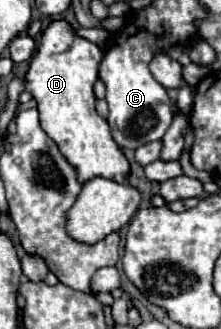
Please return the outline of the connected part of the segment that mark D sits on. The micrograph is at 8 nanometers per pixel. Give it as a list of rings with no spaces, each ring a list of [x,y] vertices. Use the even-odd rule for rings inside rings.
[[[52,21],[40,39],[40,45],[30,59],[30,67],[24,79],[24,87],[38,103],[42,129],[56,141],[64,157],[78,169],[78,181],[88,181],[90,177],[114,177],[114,181],[124,181],[130,165],[122,149],[114,143],[106,119],[102,119],[94,109],[92,85],[98,79],[98,61],[102,59],[102,49],[74,33],[68,21]]]

